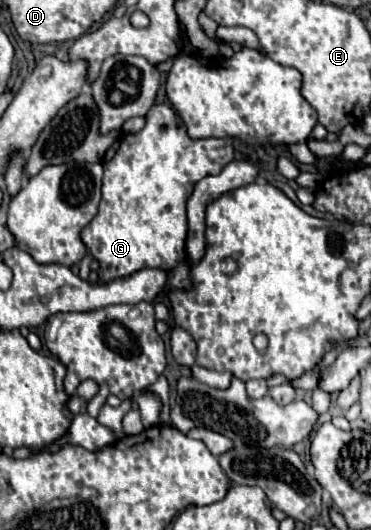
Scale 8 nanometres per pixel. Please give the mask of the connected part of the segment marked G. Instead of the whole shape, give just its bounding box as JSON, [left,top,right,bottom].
[81,104,233,282]

